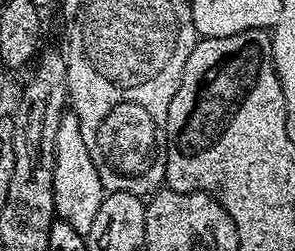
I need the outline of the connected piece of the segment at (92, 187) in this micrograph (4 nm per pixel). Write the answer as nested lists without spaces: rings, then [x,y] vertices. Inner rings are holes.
[[[72,113],[63,115],[60,121],[60,129],[56,129],[56,153],[54,154],[54,214],[59,220],[64,221],[68,225],[72,225],[72,229],[76,229],[76,233],[87,235],[92,229],[92,221],[96,221],[96,212],[99,211],[100,205],[104,198],[102,182],[100,181],[100,173],[96,173],[96,165],[92,165],[92,157],[88,157],[88,145],[84,145],[84,137],[80,137],[80,121]]]

